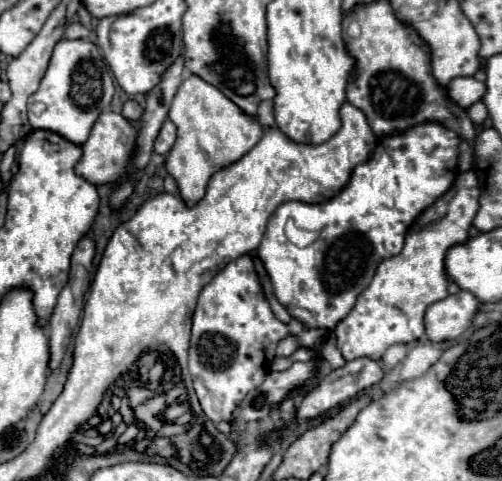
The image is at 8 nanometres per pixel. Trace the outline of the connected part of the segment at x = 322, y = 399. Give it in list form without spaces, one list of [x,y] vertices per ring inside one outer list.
[[[360,357],[354,361],[348,361],[344,367],[332,369],[328,375],[324,375],[318,387],[300,401],[296,419],[318,417],[320,413],[372,387],[382,377],[384,377],[384,369],[382,369],[382,363],[376,359]]]

